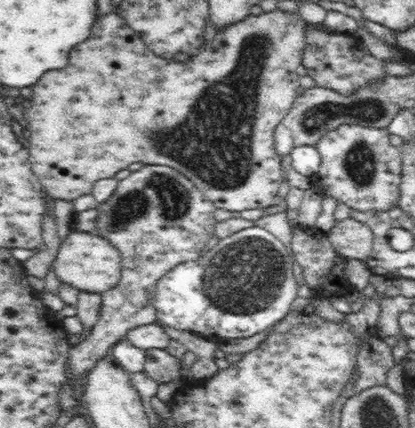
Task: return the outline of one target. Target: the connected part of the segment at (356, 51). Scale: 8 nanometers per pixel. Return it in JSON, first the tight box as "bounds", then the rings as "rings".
{"bounds":[302,23,386,96],"rings":[[[305,23],[304,40],[306,44],[302,65],[307,68],[307,75],[313,78],[316,87],[331,89],[343,96],[351,96],[372,82],[386,77],[382,62],[371,55],[360,40],[351,33],[334,32],[323,24],[311,26]]]}

